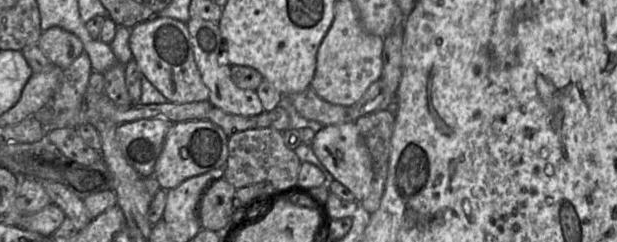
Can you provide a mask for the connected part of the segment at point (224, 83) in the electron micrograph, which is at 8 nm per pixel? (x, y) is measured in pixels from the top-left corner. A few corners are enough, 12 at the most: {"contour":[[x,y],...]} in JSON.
{"contour":[[190,18],[196,66],[208,101],[225,113],[256,116],[256,90],[231,80],[218,24]]}

